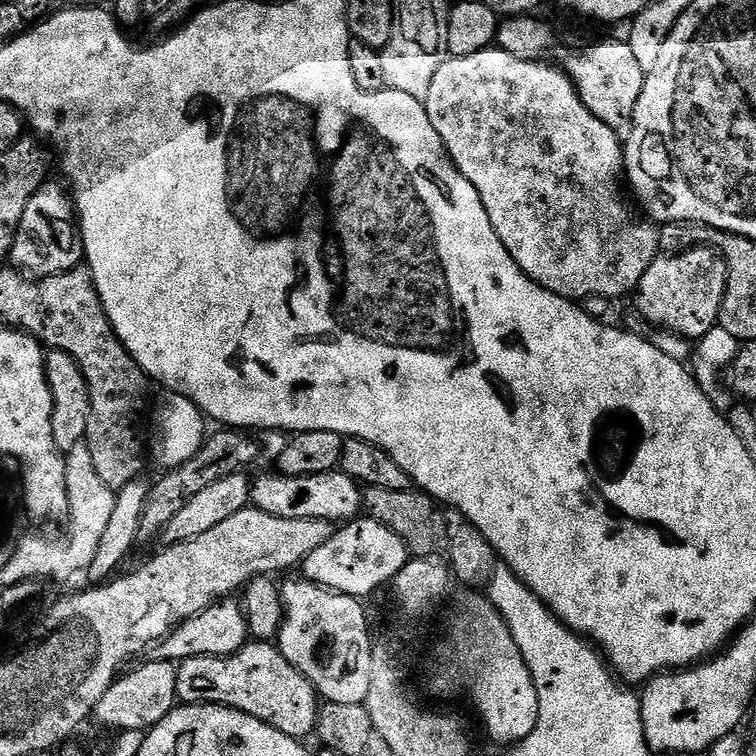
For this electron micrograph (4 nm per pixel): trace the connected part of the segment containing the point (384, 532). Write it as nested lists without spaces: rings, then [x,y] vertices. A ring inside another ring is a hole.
[[[357,518],[337,527],[332,536],[304,559],[303,579],[313,580],[331,592],[341,592],[347,596],[365,598],[380,587],[391,585],[397,574],[410,559],[407,546],[386,526],[371,518]]]

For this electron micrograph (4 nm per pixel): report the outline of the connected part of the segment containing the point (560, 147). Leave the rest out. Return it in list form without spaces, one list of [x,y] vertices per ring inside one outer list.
[[[498,46],[483,48],[478,54],[448,56],[442,66],[438,66],[438,74],[430,78],[430,94],[426,94],[422,103],[430,118],[430,126],[438,130],[438,138],[442,138],[444,149],[448,151],[453,166],[470,182],[470,186],[474,186],[474,190],[478,190],[478,198],[482,198],[482,206],[486,206],[486,214],[490,214],[490,226],[494,226],[502,246],[506,246],[510,258],[518,262],[521,270],[534,283],[573,302],[585,300],[588,296],[617,298],[616,296],[624,296],[627,292],[628,295],[635,293],[642,274],[646,274],[650,262],[654,262],[658,255],[657,229],[648,222],[632,224],[628,217],[628,208],[624,205],[624,196],[620,193],[624,167],[622,142],[602,121],[594,118],[590,110],[586,110],[567,73],[559,67],[556,68],[551,68],[544,60],[514,58],[514,54]]]

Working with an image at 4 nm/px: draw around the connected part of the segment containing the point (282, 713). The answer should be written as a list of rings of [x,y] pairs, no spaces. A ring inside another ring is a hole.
[[[249,642],[233,656],[190,658],[177,667],[176,673],[176,694],[181,705],[221,704],[250,714],[298,741],[316,731],[321,705],[316,687],[286,662],[275,643]]]

